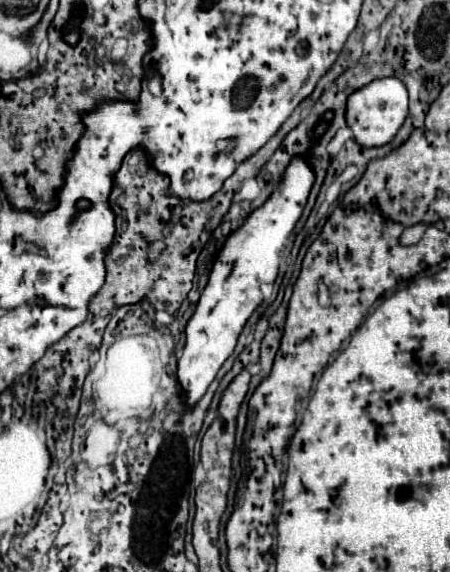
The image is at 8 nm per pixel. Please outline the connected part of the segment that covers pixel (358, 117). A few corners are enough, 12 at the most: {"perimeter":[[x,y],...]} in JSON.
{"perimeter":[[398,77],[348,97],[346,121],[362,147],[394,139],[408,115]]}

